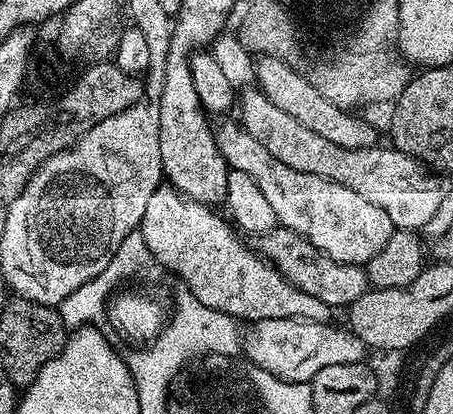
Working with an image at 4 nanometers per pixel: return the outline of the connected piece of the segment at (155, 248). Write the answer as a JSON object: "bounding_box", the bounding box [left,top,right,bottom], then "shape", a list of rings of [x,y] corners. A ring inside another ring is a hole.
{"bounding_box":[141,184,332,324],"shape":[[[170,184],[159,185],[157,192],[149,196],[141,233],[149,252],[162,264],[164,271],[171,273],[172,270],[180,278],[179,282],[205,304],[205,308],[225,312],[236,320],[244,318],[247,324],[282,318],[332,321],[332,307],[321,304],[317,296],[309,296],[307,292],[301,292],[301,288],[289,284],[272,262],[242,242],[244,239],[226,217],[218,218],[211,210],[214,209],[210,205],[186,198]]]}

